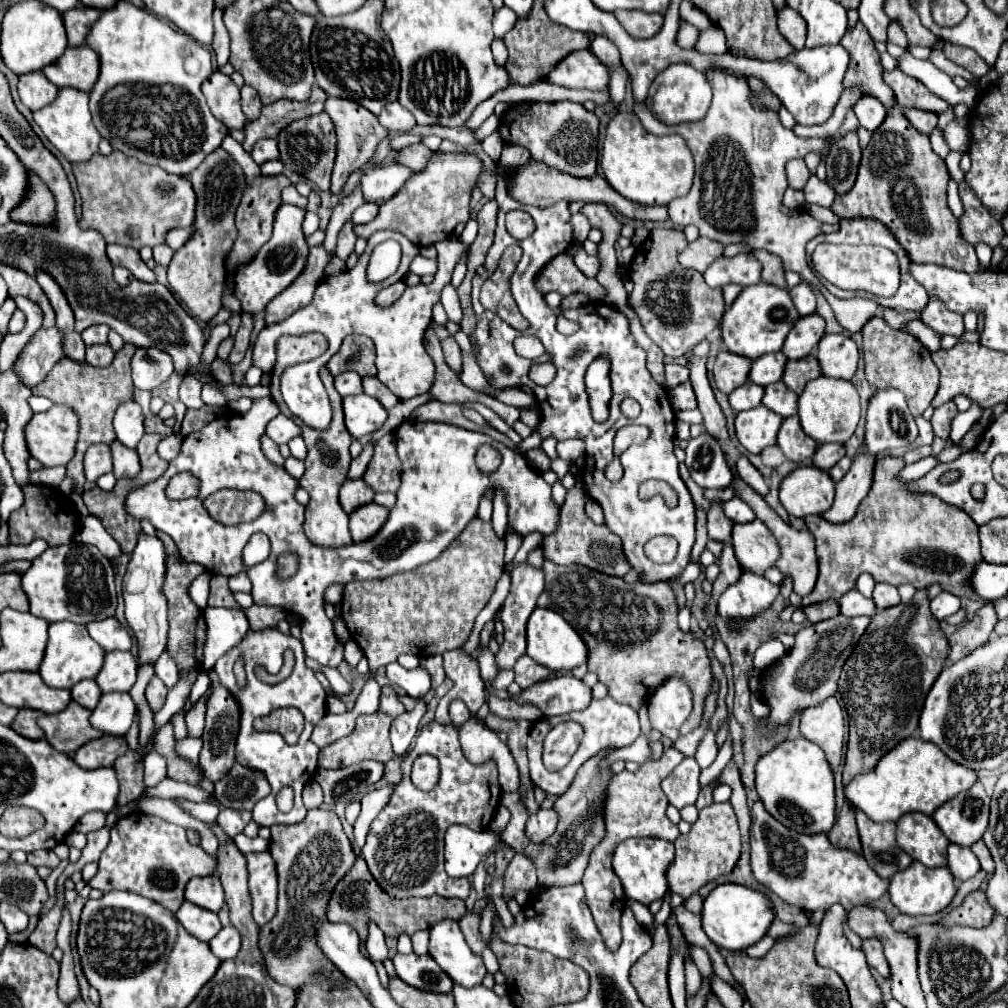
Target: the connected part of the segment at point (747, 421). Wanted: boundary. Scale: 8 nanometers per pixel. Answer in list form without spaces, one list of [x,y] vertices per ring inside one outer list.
[[[764,405],[736,415],[736,437],[750,453],[762,453],[762,449],[776,445],[776,435],[782,425],[782,417]]]

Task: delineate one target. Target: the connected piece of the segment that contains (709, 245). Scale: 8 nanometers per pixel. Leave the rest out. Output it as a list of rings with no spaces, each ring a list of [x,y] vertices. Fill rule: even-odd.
[[[698,237],[696,241],[686,245],[686,249],[680,253],[678,261],[682,263],[682,267],[704,273],[712,265],[712,261],[722,255],[722,251],[724,251],[722,243],[710,241],[706,237]]]

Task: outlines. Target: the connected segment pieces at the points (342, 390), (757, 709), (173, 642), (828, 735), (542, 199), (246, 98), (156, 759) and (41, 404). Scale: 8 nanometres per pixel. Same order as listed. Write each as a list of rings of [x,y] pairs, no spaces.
[[[354,371],[350,373],[340,373],[336,379],[336,391],[346,397],[346,395],[358,395],[362,393],[362,377]]]
[[[752,692],[750,693],[750,707],[752,715],[757,718],[766,717],[770,712],[769,707],[764,705],[762,701],[755,700],[755,694]]]
[[[158,533],[158,537],[166,545],[166,555],[168,555],[168,571],[166,571],[166,581],[164,581],[164,595],[168,599],[168,621],[170,621],[168,649],[174,655],[180,671],[198,669],[202,665],[202,647],[204,647],[204,641],[206,641],[206,623],[204,623],[202,611],[190,601],[188,587],[206,569],[198,563],[180,563],[176,559],[176,553],[178,553],[176,543],[170,537],[166,537],[164,533]]]
[[[830,695],[824,703],[802,711],[800,731],[806,739],[820,745],[832,769],[838,767],[844,747],[844,713],[836,699]]]
[[[530,161],[526,167],[522,167],[508,183],[508,189],[512,193],[514,199],[518,199],[520,203],[528,203],[528,205],[538,205],[538,207],[546,207],[556,203],[556,199],[568,199],[568,201],[586,201],[586,203],[606,203],[610,207],[616,207],[624,217],[630,219],[642,219],[642,221],[666,221],[668,219],[668,207],[646,207],[640,203],[632,203],[628,199],[624,199],[622,195],[618,195],[606,179],[602,177],[592,177],[592,179],[578,179],[572,175],[564,175],[544,163],[538,161]]]
[[[250,85],[242,87],[242,109],[244,109],[244,115],[248,117],[248,121],[258,119],[258,115],[260,115],[262,101],[258,99],[258,93]]]
[[[152,749],[144,757],[144,785],[154,787],[164,777],[166,777],[166,759],[162,755],[156,755],[156,751]]]
[[[32,395],[32,397],[30,397],[30,407],[32,407],[34,413],[44,413],[44,411],[48,411],[48,409],[52,407],[52,401],[46,399],[46,397],[36,397],[36,395]]]

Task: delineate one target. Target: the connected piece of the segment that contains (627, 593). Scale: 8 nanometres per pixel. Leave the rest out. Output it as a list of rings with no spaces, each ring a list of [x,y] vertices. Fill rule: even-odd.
[[[544,561],[544,573],[546,573],[546,589],[538,597],[538,605],[560,613],[582,635],[582,639],[586,639],[586,645],[590,651],[588,669],[596,671],[598,679],[608,685],[612,699],[616,699],[618,703],[628,703],[634,709],[638,709],[640,701],[650,697],[652,691],[656,691],[662,685],[662,681],[670,677],[680,677],[688,681],[694,693],[694,711],[680,727],[680,735],[686,735],[692,729],[700,727],[702,715],[704,715],[704,701],[712,689],[710,659],[706,655],[706,647],[702,641],[678,629],[678,623],[676,623],[678,607],[676,607],[676,599],[668,583],[628,585],[620,577],[612,577],[612,575],[594,571],[582,565],[562,567],[550,561]]]

